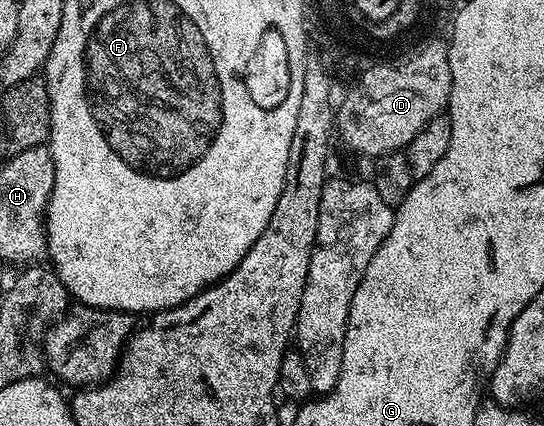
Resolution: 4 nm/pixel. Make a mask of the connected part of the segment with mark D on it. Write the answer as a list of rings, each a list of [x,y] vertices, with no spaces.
[[[429,40],[424,49],[389,66],[380,66],[355,82],[349,98],[340,99],[335,110],[335,134],[349,150],[376,160],[382,154],[404,151],[423,124],[449,105],[451,92],[449,48],[443,41]]]

